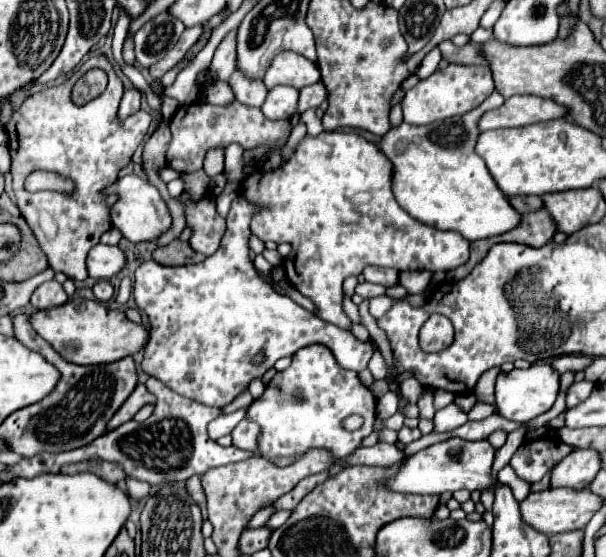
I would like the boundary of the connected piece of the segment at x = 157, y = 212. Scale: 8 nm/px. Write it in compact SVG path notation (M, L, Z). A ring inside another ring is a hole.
M123 176L119 178L115 184L111 184L107 188L107 192L115 192L119 198L117 202L111 206L111 220L113 226L121 230L121 234L129 240L129 242L147 242L147 240L157 240L163 232L167 232L171 228L171 214L167 204L163 202L163 198L159 196L157 188L141 178L141 176Z

